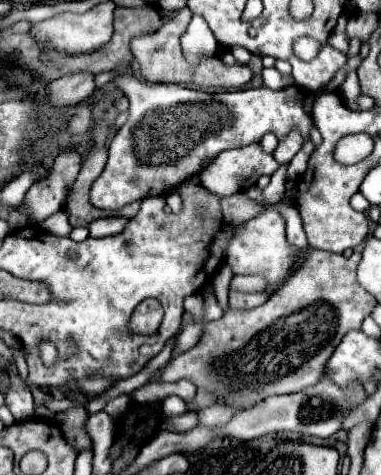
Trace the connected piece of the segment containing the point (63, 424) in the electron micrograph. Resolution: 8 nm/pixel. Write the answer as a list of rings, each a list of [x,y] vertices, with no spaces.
[[[74,408],[74,410],[60,412],[60,414],[56,414],[56,418],[60,422],[60,428],[62,428],[64,436],[68,438],[70,444],[74,444],[74,448],[78,452],[92,450],[92,440],[84,432],[84,420],[88,418],[88,414],[86,414],[84,408]]]

